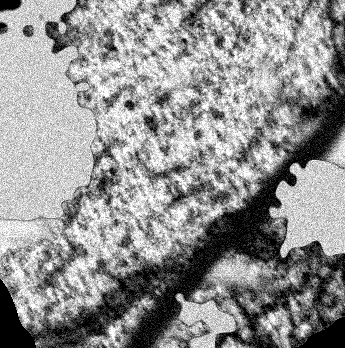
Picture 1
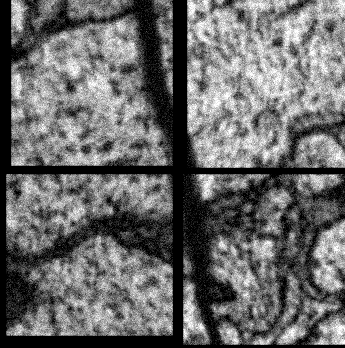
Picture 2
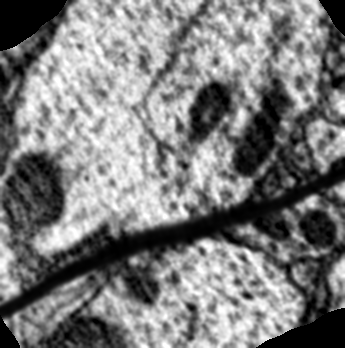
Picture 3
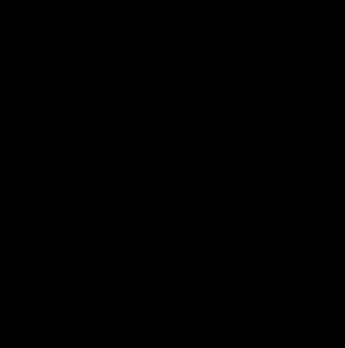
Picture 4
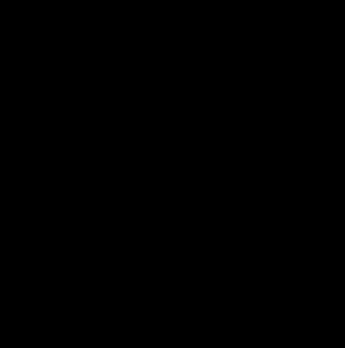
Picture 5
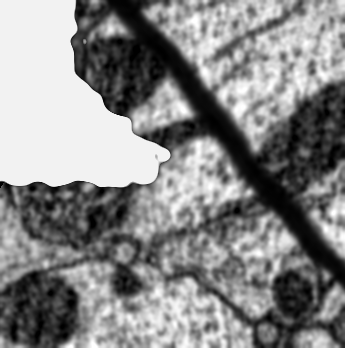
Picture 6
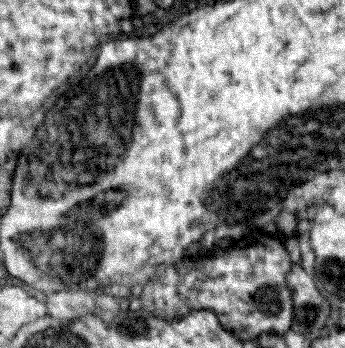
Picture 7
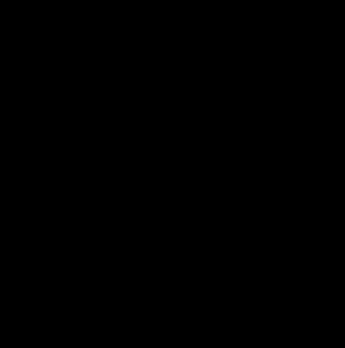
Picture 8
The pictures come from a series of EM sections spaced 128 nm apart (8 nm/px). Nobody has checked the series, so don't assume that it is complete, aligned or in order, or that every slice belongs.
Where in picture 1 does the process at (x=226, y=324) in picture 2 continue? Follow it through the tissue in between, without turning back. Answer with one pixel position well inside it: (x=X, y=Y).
(x=275, y=326)

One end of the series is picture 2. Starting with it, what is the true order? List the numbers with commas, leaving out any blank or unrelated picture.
2, 1, 3, 6, 7

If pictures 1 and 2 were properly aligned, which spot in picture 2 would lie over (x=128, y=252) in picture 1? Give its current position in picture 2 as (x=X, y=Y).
(x=117, y=202)

